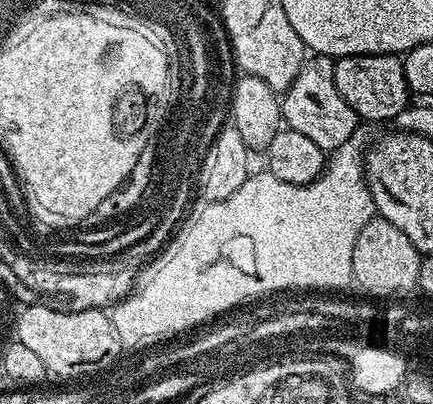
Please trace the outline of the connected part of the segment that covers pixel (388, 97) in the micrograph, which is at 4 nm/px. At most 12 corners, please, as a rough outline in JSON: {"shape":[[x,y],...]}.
{"shape":[[394,54],[335,59],[357,119],[391,123],[409,105]]}

